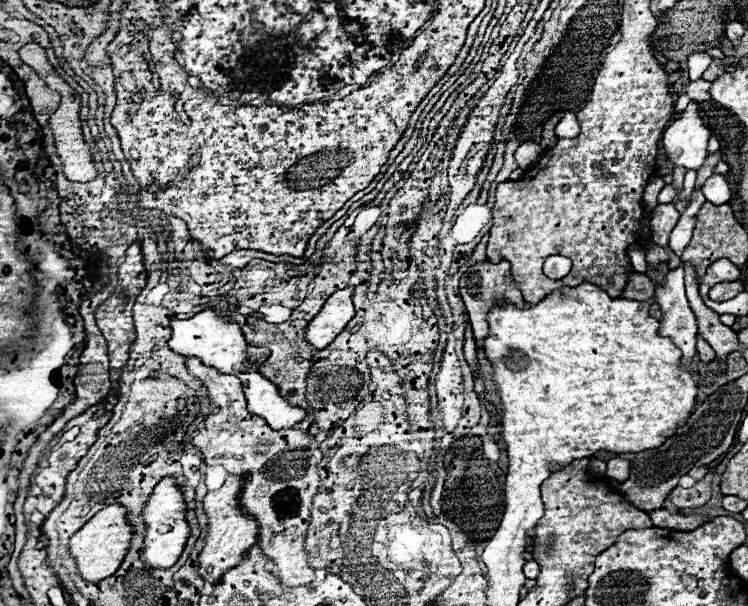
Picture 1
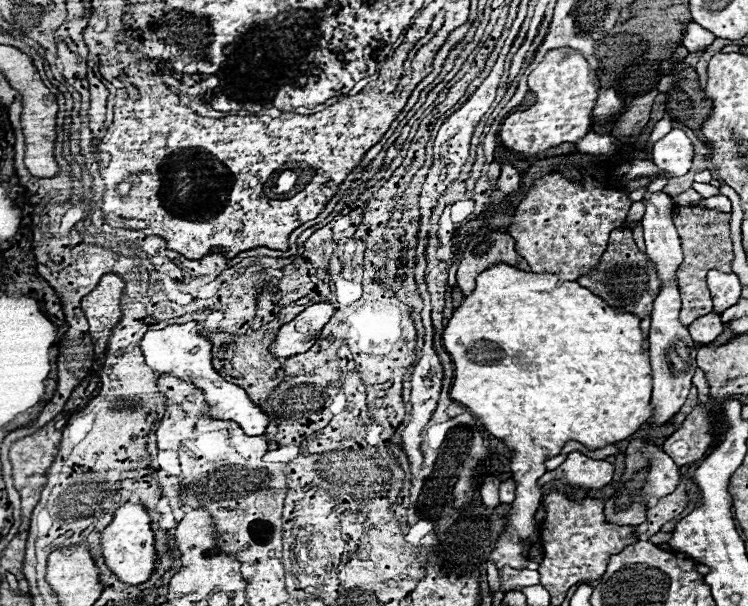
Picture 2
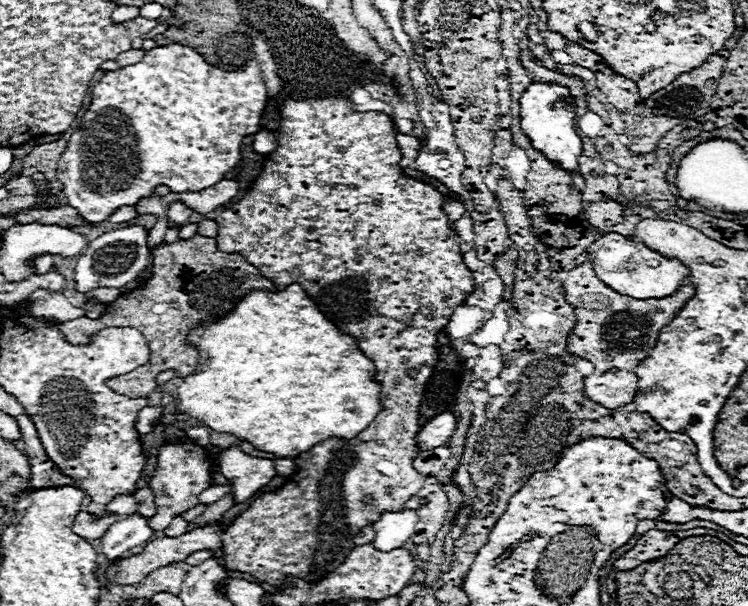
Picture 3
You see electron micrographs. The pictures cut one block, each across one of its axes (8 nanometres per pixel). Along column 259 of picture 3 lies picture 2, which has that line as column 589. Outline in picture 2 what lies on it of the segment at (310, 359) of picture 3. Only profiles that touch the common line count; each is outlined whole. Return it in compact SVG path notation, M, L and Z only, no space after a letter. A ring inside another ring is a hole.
M494 264L490 268L486 268L484 272L480 272L476 276L476 288L470 296L464 296L462 304L454 310L452 318L448 320L444 334L444 348L448 350L452 364L454 364L454 384L450 388L450 396L452 400L460 402L462 406L466 406L474 416L480 418L480 422L484 424L484 428L504 440L506 446L510 446L512 451L510 469L512 478L516 482L516 500L510 504L510 512L508 512L508 526L502 532L496 550L490 554L490 560L496 562L498 568L504 566L512 566L512 568L524 568L526 558L524 558L524 550L532 544L532 540L536 538L536 526L534 526L534 514L540 506L540 498L542 498L542 490L538 486L538 478L546 472L544 468L544 460L550 456L560 454L562 446L568 440L578 440L582 442L588 450L596 450L596 448L604 448L608 444L616 444L622 442L626 438L630 438L652 414L650 408L650 394L652 394L652 378L650 378L650 354L648 348L642 346L642 330L640 330L640 318L628 314L628 312L620 312L610 308L604 300L600 300L598 296L594 296L588 288L582 288L578 282L562 282L556 274L532 274L532 272L522 272L510 264Z

